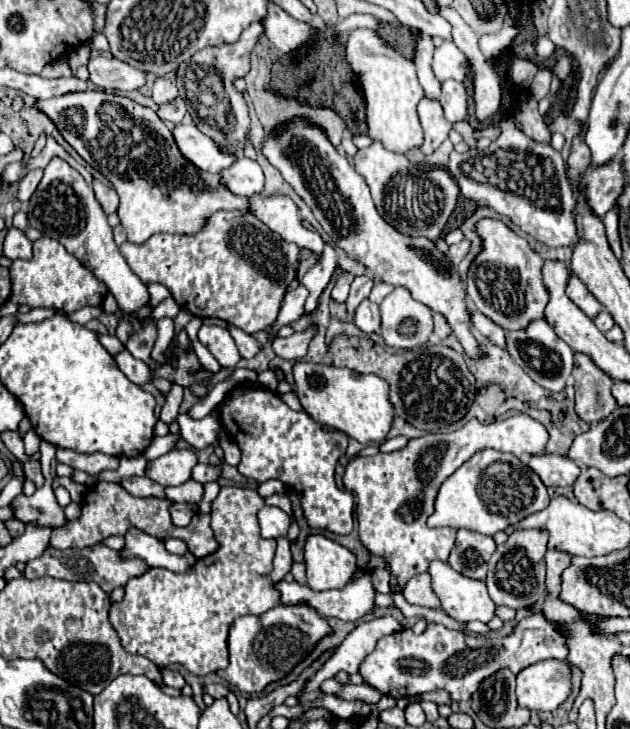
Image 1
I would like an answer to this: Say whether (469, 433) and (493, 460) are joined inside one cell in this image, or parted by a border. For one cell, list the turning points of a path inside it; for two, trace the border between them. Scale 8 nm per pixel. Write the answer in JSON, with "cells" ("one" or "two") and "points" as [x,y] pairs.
{"cells":"two","points":[[433,512],[434,500],[441,483],[457,471],[465,461],[471,459],[475,453],[491,448],[497,451],[513,453],[515,457],[523,460]]}

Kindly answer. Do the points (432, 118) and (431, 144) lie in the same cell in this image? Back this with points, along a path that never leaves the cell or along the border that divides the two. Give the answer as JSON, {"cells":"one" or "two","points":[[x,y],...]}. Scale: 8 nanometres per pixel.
{"cells":"one","points":[[430,132]]}

